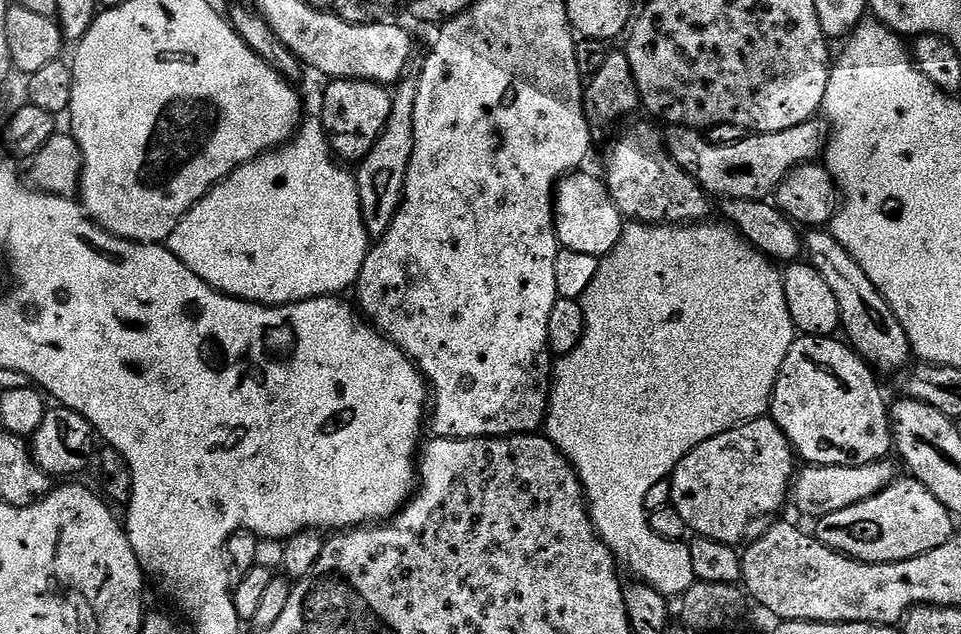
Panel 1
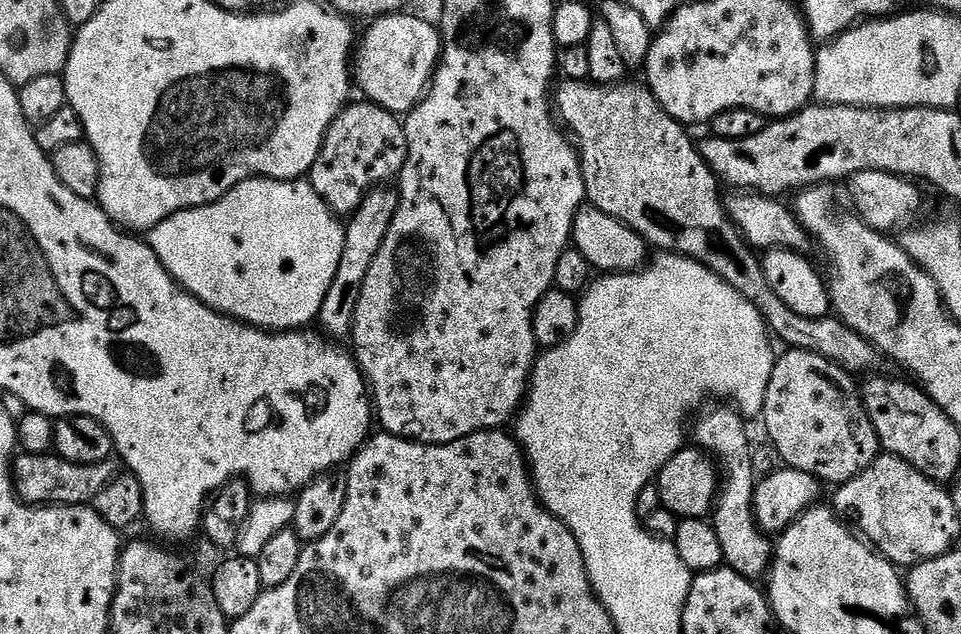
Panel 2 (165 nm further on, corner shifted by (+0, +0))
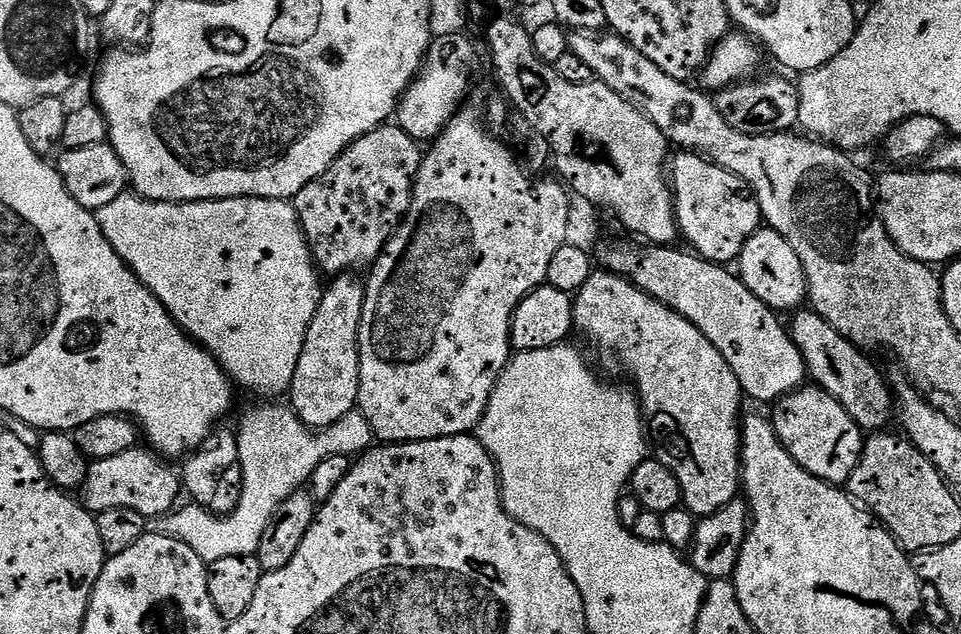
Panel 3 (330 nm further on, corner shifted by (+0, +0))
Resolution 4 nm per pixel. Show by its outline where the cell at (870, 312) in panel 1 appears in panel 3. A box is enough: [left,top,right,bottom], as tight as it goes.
[670,150,762,266]

